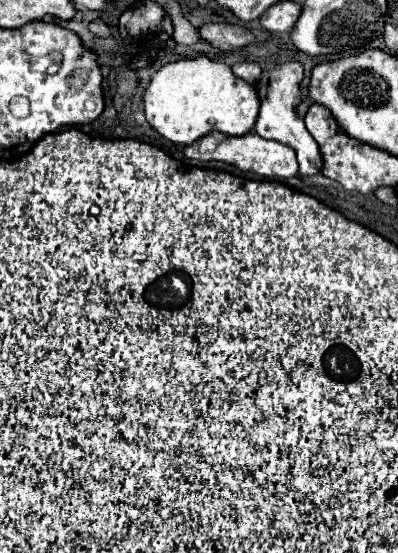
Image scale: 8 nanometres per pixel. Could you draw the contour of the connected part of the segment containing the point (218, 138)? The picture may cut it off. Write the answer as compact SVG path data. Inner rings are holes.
M210 132L208 138L212 138L212 146L208 146L208 148L204 148L204 138L186 146L186 150L184 150L186 158L196 158L196 160L204 160L204 162L208 162L208 160L228 162L228 164L240 168L242 172L254 172L268 180L286 180L286 178L294 178L298 174L296 152L280 142L260 138L256 132L248 132L246 136L238 136L238 138L224 136L222 132Z

